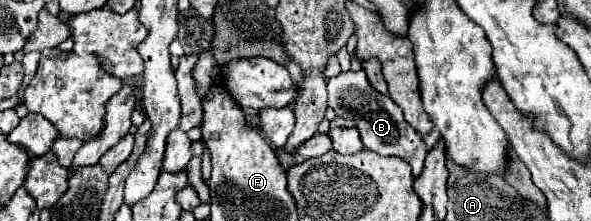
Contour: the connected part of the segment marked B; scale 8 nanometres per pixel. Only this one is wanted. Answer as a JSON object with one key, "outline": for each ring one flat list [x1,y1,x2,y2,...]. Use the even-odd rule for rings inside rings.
{"outline":[[349,70,349,72,341,72,335,78,329,78,327,92,329,92,329,98,327,98,329,108,333,108,339,118,355,122,355,128,359,130,363,146,367,150,373,150,381,156,399,156,413,168,413,176,421,174,423,162,427,156,423,138,419,138,419,134,415,134,415,130,411,130,411,126,407,126,399,106,395,106,395,102,391,102,389,96,379,94,367,82,367,76,363,70,359,70,359,72]]}

